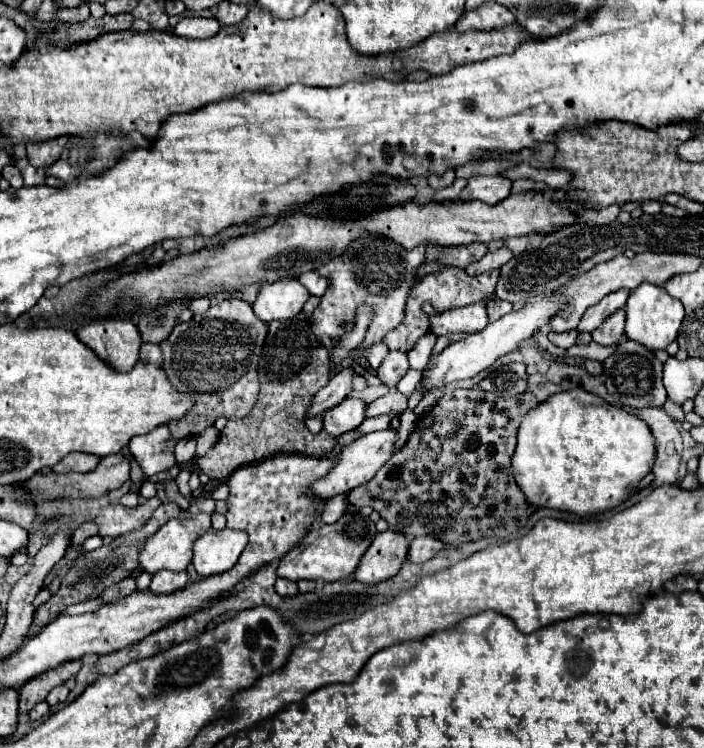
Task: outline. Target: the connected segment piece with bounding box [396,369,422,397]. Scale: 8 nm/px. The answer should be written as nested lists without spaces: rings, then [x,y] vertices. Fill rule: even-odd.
[[[408,369],[408,373],[398,381],[398,391],[402,391],[406,397],[410,397],[412,393],[414,393],[414,389],[418,387],[418,383],[420,383],[420,373],[418,373],[418,370],[414,369]]]

